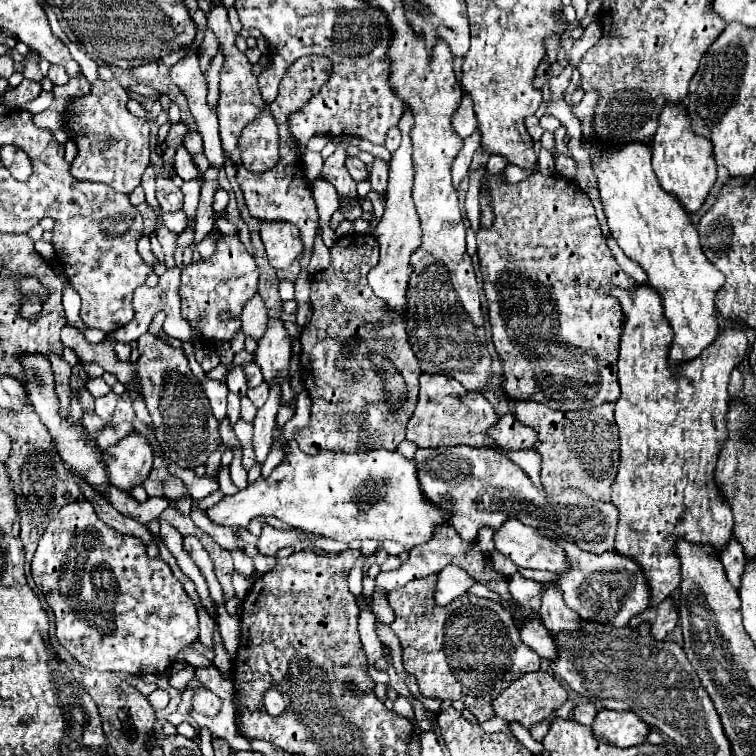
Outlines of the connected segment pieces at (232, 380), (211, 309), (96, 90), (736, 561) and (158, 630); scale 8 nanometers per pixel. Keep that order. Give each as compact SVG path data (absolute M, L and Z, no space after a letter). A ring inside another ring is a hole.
M239 368L229 370L229 374L227 374L227 388L231 392L235 392L237 396L245 396L245 392L247 392L247 380L245 380L243 370L239 370Z
M221 236L217 254L211 260L199 260L183 268L181 272L181 314L193 326L197 326L207 342L231 340L233 334L241 328L241 310L247 300L257 292L259 270L255 258L245 250L237 236ZM227 310L235 316L235 320L221 322L219 312Z
M97 80L89 94L67 100L63 130L69 140L77 144L77 156L69 166L69 172L77 182L105 182L123 194L131 194L141 184L143 170L151 156L149 122L133 116L127 110L127 100L129 94L117 80Z
M731 538L727 542L727 546L721 550L721 562L725 566L725 572L727 572L727 578L731 580L731 584L735 588L739 588L739 580L741 580L741 572L743 572L743 566L745 566L745 552L741 550L739 542L735 538Z
M87 500L67 504L49 522L35 550L31 574L55 614L59 644L89 670L161 674L175 662L183 646L197 640L197 606L173 576L169 564L161 556L149 558L141 538L119 534L103 524Z

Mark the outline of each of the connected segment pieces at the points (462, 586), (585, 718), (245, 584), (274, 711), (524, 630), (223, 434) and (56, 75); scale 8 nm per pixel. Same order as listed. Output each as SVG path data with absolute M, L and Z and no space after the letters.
M449 566L449 570L441 570L439 572L439 582L437 582L437 588L435 588L435 600L437 604L449 604L453 602L457 596L465 594L471 586L473 586L473 578L457 568L457 566Z
M581 702L581 704L575 706L575 716L573 716L573 718L575 718L577 722L581 722L581 724L593 724L595 716L597 716L595 704L591 704L591 702Z
M233 574L233 586L235 586L235 594L237 594L237 598L239 600L243 600L245 598L245 592L249 592L249 588L251 588L251 582L245 578L245 576L241 576L241 574Z
M270 689L264 693L264 705L271 716L280 715L286 708L283 695L276 689Z
M533 618L521 626L521 640L533 648L541 658L553 660L555 658L555 644L551 640L551 634L545 630L539 618Z
M227 420L221 422L219 426L219 434L228 450L231 450L233 453L237 450L242 450L242 446Z
M51 66L51 68L49 68L47 78L49 78L55 86L63 86L63 84L67 84L67 82L69 82L69 76L67 76L65 68L61 68L61 66Z

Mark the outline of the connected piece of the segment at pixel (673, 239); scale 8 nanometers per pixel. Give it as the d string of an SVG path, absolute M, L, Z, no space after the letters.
M589 136L585 138L585 146L589 148L591 168L597 176L605 218L613 238L631 260L643 266L649 284L663 300L665 316L675 332L669 358L673 364L695 358L719 332L715 294L725 284L725 276L705 258L697 228L683 210L683 204L673 194L659 188L659 180L651 168L651 142L605 146Z

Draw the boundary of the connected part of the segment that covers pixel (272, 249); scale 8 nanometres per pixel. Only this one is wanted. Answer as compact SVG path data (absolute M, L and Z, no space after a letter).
M261 224L261 240L265 244L273 268L289 268L301 256L301 238L295 224Z

